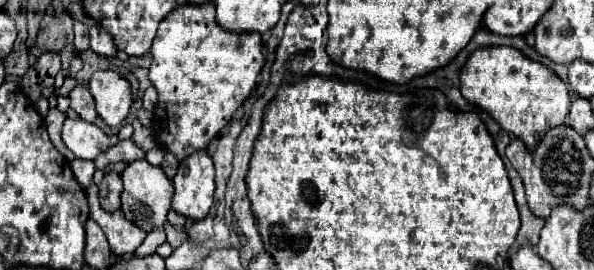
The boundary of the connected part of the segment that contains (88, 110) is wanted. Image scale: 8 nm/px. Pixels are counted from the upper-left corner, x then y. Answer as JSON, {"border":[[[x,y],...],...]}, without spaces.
{"border":[[[76,85],[70,93],[68,93],[68,99],[70,99],[70,107],[84,119],[84,121],[94,121],[98,117],[96,113],[96,107],[94,107],[94,97],[90,95],[88,87],[84,85]]]}

